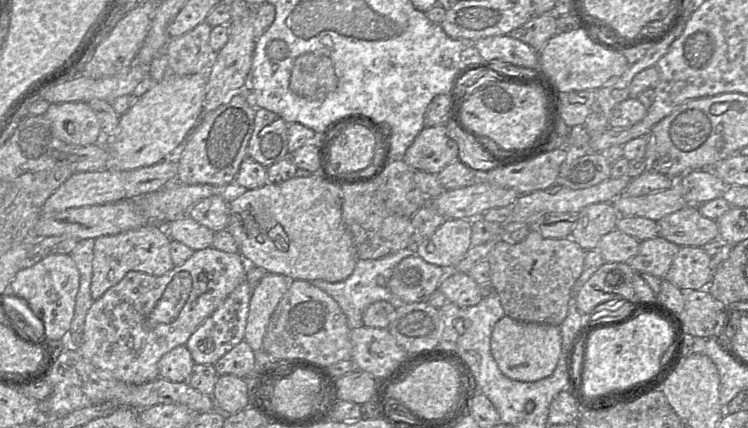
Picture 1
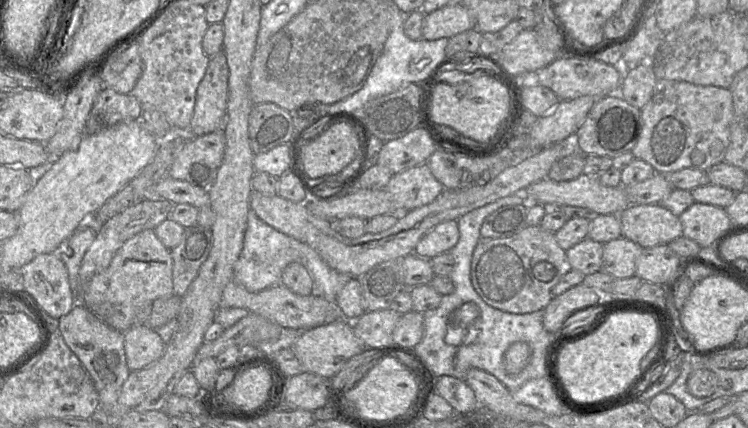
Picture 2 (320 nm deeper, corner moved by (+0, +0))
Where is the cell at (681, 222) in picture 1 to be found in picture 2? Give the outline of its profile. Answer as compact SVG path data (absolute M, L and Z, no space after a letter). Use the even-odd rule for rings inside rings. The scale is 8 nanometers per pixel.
M630 204L618 218L622 237L642 248L668 245L683 235L679 216L661 204Z

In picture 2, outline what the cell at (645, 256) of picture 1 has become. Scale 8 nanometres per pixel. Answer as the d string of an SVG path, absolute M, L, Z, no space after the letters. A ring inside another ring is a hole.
M620 237L603 244L602 267L604 271L616 279L635 276L636 260L642 248L637 243Z

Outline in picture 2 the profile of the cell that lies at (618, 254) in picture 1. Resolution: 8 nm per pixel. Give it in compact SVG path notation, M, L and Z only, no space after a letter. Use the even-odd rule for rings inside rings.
M586 238L566 251L573 270L585 276L596 273L602 267L603 244Z

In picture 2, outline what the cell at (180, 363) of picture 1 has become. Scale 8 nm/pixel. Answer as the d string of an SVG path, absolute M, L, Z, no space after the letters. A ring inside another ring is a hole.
M139 324L124 332L126 362L130 371L143 369L158 360L166 343L152 328Z

